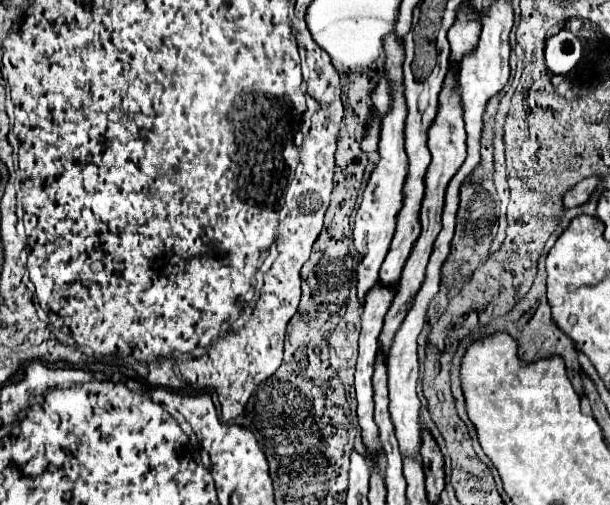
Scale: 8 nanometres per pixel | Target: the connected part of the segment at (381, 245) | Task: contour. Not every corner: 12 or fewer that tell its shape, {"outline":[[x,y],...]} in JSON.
{"outline":[[385,39],[393,111],[355,217],[359,301],[379,279],[405,183],[403,45]]}

